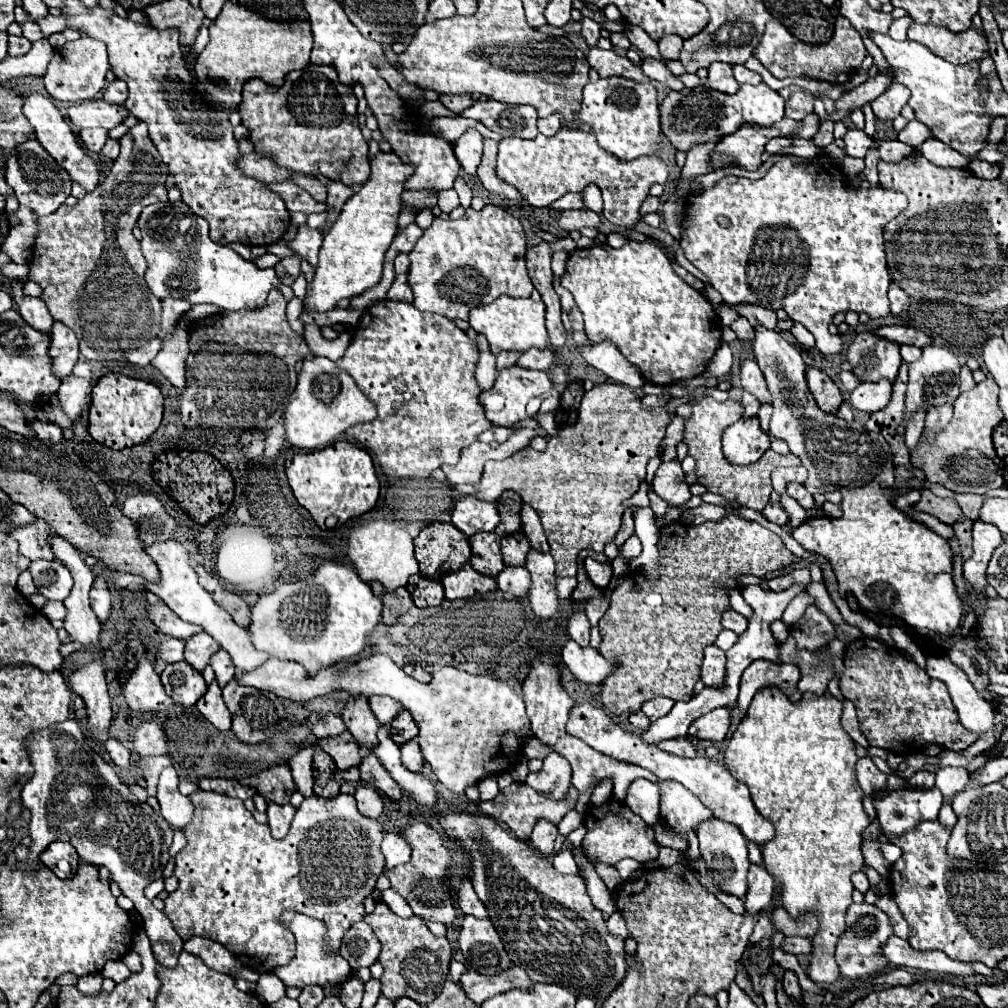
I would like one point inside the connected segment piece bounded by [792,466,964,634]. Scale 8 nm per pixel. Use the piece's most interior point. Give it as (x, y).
(873, 548)

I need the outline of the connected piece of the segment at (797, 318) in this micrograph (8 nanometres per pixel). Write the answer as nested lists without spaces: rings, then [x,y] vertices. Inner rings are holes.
[[[822,152],[820,158],[812,158],[812,160],[804,160],[804,158],[794,158],[794,156],[784,156],[780,158],[768,172],[764,178],[760,180],[750,180],[750,178],[740,178],[740,176],[724,176],[722,180],[718,180],[712,188],[702,190],[702,192],[694,192],[686,198],[686,210],[684,210],[684,220],[682,220],[682,238],[680,238],[680,248],[686,256],[688,262],[692,262],[698,270],[702,270],[708,278],[710,284],[722,294],[722,300],[728,304],[754,304],[754,306],[762,306],[762,308],[772,308],[772,310],[786,310],[788,316],[794,322],[800,322],[802,326],[808,328],[808,332],[816,338],[816,348],[822,354],[840,354],[842,352],[843,343],[840,335],[832,335],[828,332],[828,326],[832,322],[832,316],[836,312],[866,312],[870,318],[882,318],[890,314],[890,302],[888,302],[888,286],[892,282],[892,276],[888,272],[886,266],[886,254],[884,254],[884,226],[896,218],[904,208],[908,206],[908,198],[900,192],[894,190],[886,190],[882,186],[872,186],[866,180],[860,178],[858,186],[852,188],[848,184],[848,178],[844,176],[840,164],[832,162],[828,154]],[[718,216],[726,216],[730,218],[732,226],[730,228],[722,228],[718,224]]]

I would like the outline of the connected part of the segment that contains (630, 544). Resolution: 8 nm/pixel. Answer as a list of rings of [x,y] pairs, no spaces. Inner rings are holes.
[[[634,534],[634,536],[630,536],[630,538],[624,542],[624,546],[622,546],[622,556],[624,556],[626,564],[630,564],[636,556],[640,556],[640,552],[642,552],[642,544],[640,544],[638,536]]]

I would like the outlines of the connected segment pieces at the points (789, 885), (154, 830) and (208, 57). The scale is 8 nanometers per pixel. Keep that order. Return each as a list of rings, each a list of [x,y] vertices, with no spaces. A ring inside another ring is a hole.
[[[764,686],[756,692],[746,716],[738,724],[724,752],[724,762],[730,774],[748,786],[754,806],[776,828],[774,840],[762,846],[762,856],[766,870],[774,876],[776,884],[782,886],[782,906],[792,918],[800,918],[810,910],[816,910],[818,914],[820,930],[812,938],[814,948],[808,964],[808,978],[818,984],[830,984],[840,976],[838,964],[834,960],[834,946],[840,934],[846,930],[844,916],[852,904],[854,886],[850,876],[864,868],[860,832],[870,824],[870,818],[862,806],[864,792],[856,780],[856,744],[842,728],[840,714],[842,702],[830,692],[822,696],[804,694],[802,700],[794,704],[780,688]]]
[[[66,720],[42,732],[36,732],[28,738],[28,748],[32,750],[30,758],[36,768],[36,774],[22,790],[22,804],[32,812],[30,836],[34,844],[30,846],[30,862],[36,862],[46,850],[46,846],[60,838],[64,842],[70,842],[76,848],[78,856],[88,864],[94,864],[98,868],[106,866],[110,870],[112,880],[120,886],[122,894],[128,896],[134,902],[134,908],[140,912],[156,962],[174,968],[178,962],[178,954],[182,952],[182,938],[178,938],[170,920],[160,910],[156,910],[152,902],[144,896],[144,888],[150,882],[162,878],[164,866],[168,864],[168,850],[172,844],[174,830],[170,830],[170,824],[166,824],[166,820],[162,820],[162,816],[152,810],[146,802],[136,800],[136,796],[116,776],[114,768],[98,752],[92,750],[92,746],[82,736],[82,730],[78,728],[76,720]]]
[[[226,2],[220,16],[214,20],[210,26],[210,42],[204,48],[204,52],[198,56],[194,64],[194,78],[198,86],[218,104],[236,108],[242,100],[242,86],[250,78],[262,78],[266,84],[272,86],[282,86],[284,78],[292,70],[302,70],[310,62],[310,50],[312,50],[312,30],[308,20],[296,20],[296,22],[278,22],[278,20],[268,20],[262,14],[256,14],[244,6],[236,6],[232,2]]]

